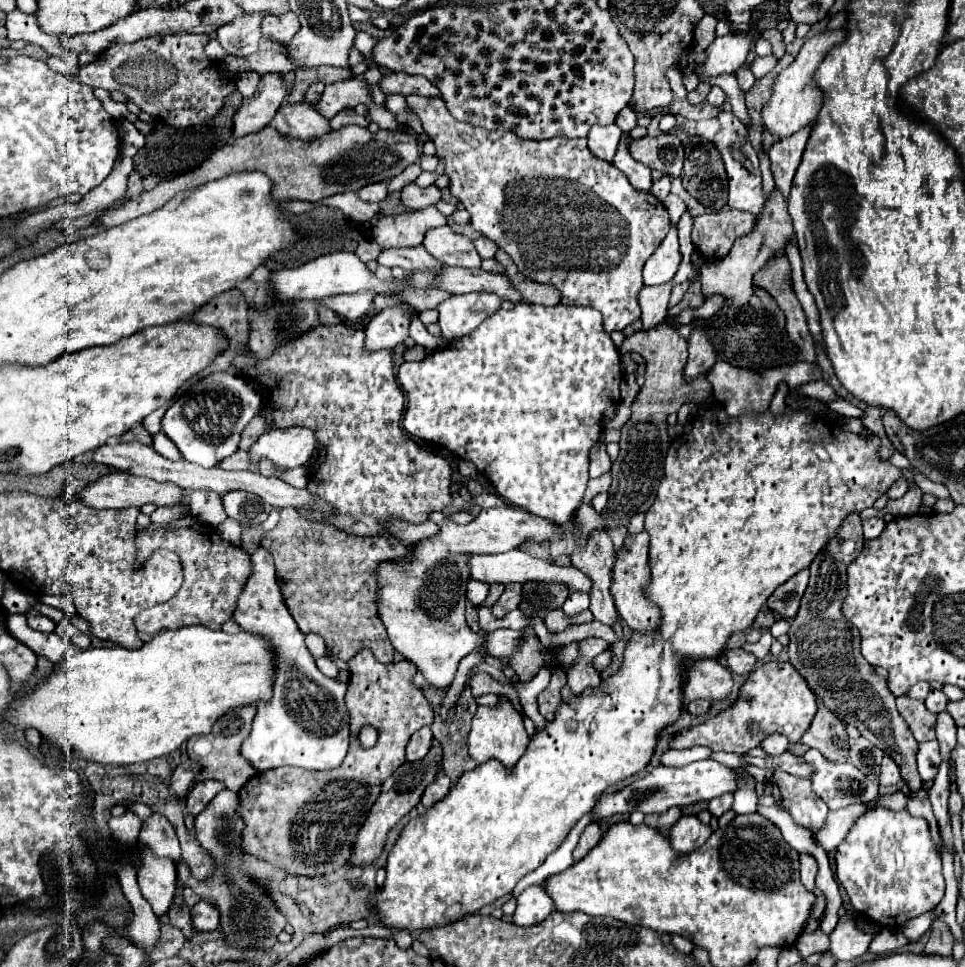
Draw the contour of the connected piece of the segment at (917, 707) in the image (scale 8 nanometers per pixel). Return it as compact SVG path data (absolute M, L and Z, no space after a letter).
M900 696L900 698L896 698L896 704L898 704L900 714L908 722L908 726L914 732L914 738L918 742L926 742L926 740L934 740L936 738L936 734L934 734L936 714L928 712L924 702Z

